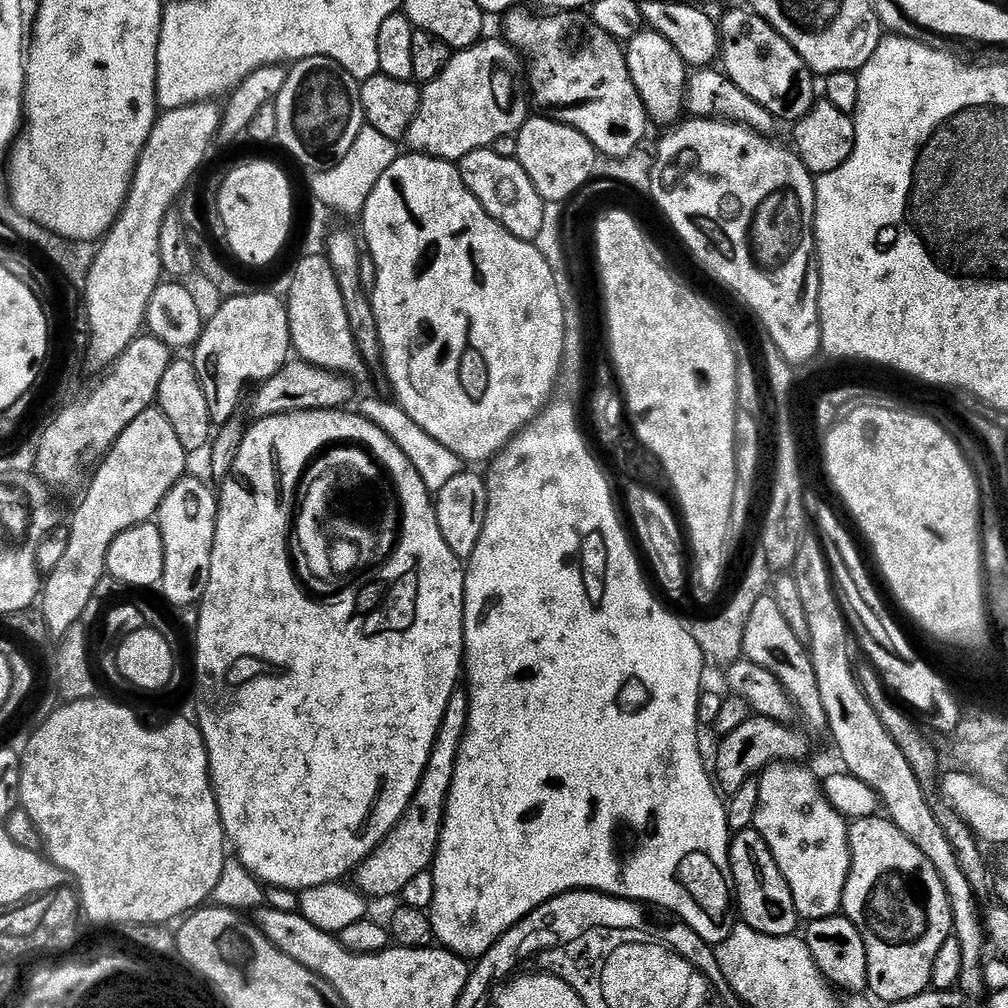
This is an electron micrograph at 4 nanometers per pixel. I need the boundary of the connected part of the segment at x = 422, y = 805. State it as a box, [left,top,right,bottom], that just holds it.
[354,690,468,896]

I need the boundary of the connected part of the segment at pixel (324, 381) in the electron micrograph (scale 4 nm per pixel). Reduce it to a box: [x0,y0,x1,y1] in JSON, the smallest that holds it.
[252,358,357,421]

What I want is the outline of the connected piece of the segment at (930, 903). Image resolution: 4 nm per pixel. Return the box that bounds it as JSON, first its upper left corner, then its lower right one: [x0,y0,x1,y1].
[842,815,954,1006]

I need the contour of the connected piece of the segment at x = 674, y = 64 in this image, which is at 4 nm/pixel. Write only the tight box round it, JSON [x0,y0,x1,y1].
[626,30,690,125]

